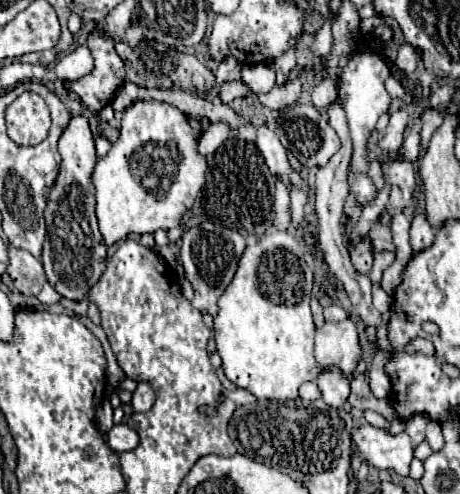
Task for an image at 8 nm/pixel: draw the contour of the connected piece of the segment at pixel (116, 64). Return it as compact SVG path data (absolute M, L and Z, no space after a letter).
M102 34L88 36L88 48L94 56L94 72L80 78L78 82L66 84L66 88L74 90L88 110L98 112L114 98L114 92L124 80L124 62L118 58L114 50L114 42Z

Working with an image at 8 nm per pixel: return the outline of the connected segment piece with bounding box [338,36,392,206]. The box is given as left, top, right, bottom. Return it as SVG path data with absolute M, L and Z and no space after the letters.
M368 36L368 42L370 42L370 50L362 50L362 52L352 54L348 64L342 68L342 74L340 74L340 80L338 80L338 98L342 100L344 112L348 112L348 124L350 124L352 146L354 146L352 168L348 172L348 184L350 184L350 190L356 192L356 196L358 196L362 206L366 206L366 204L370 204L374 200L374 186L368 180L368 176L364 176L366 168L368 168L368 162L366 162L366 140L368 140L370 132L374 130L378 118L388 112L390 102L392 102L390 94L384 88L384 82L390 76L390 68L384 62L384 58L380 56L378 48L374 46L376 44L374 36Z

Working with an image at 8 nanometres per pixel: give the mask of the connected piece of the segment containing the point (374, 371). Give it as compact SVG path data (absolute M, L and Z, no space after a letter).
M378 350L378 354L372 360L372 366L368 370L370 390L374 392L376 398L388 398L390 392L392 392L392 380L388 380L388 374L384 372L388 360L390 360L390 352Z

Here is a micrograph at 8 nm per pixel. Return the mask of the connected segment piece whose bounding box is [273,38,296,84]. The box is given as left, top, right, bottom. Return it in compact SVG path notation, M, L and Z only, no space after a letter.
M291 38L289 44L290 50L273 62L276 70L276 84L286 83L288 81L288 73L296 66L295 39Z

